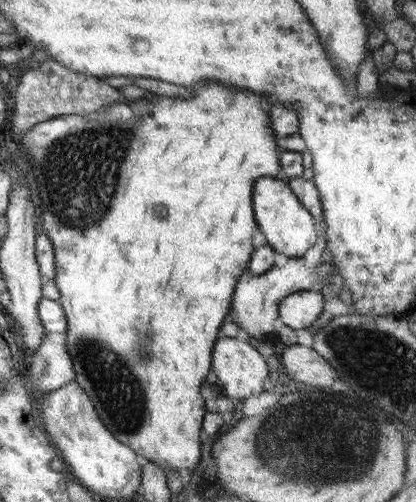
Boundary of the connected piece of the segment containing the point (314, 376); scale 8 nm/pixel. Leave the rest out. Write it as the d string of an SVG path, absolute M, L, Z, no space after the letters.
M299 344L286 346L279 358L284 372L297 383L331 387L339 379L335 367L311 347Z

